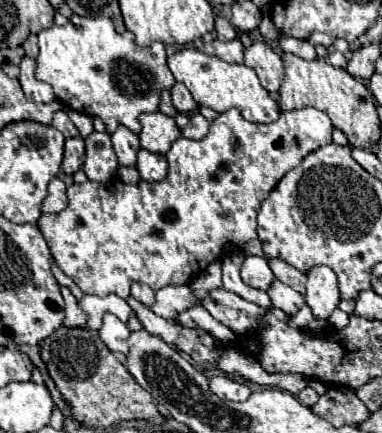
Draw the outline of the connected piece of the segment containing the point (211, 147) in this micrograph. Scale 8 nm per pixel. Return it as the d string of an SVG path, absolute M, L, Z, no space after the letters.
M230 108L230 110L222 112L212 122L210 132L208 132L206 138L202 138L202 140L188 140L188 138L180 136L172 144L170 152L166 154L168 166L170 166L168 168L168 176L162 182L156 182L156 184L142 182L138 186L132 186L132 184L124 184L120 180L110 180L106 184L88 180L86 184L72 184L68 188L68 206L62 212L56 212L56 214L42 214L40 220L38 220L38 228L42 232L42 236L44 236L44 240L48 242L48 248L50 248L50 254L52 254L56 266L60 266L60 270L66 276L70 276L82 288L84 294L94 294L94 296L116 294L116 296L120 296L120 298L126 300L130 296L130 286L134 282L144 282L152 290L160 290L164 286L182 286L182 284L188 284L196 274L204 272L210 262L214 262L216 258L220 258L220 254L228 248L228 244L234 244L234 246L242 248L248 240L256 238L256 216L258 216L258 210L260 210L262 202L266 200L266 194L270 194L270 190L278 184L278 178L282 178L282 174L286 174L286 170L292 170L294 166L298 166L298 162L302 162L302 158L306 154L310 154L312 150L318 150L320 146L330 144L330 142L332 142L332 122L320 110L300 108L300 110L292 110L292 112L282 112L280 118L276 122L272 122L272 124L254 124L254 122L244 120L238 110Z

